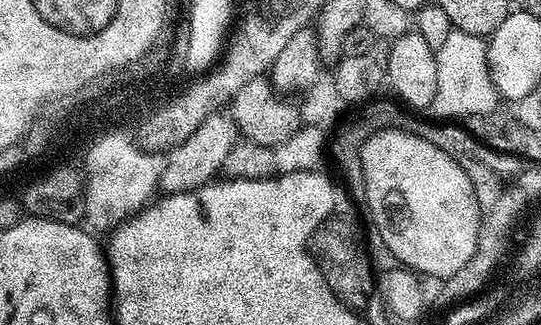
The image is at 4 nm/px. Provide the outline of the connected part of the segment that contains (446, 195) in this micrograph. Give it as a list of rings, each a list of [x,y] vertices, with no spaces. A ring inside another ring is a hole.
[[[398,129],[374,131],[360,147],[359,156],[365,177],[365,206],[371,210],[374,230],[378,231],[400,264],[404,268],[411,267],[407,269],[412,272],[432,275],[440,281],[446,281],[453,277],[453,273],[465,269],[465,265],[475,258],[481,226],[479,202],[469,177],[465,177],[465,169],[461,169],[449,153],[437,149],[437,145]]]

